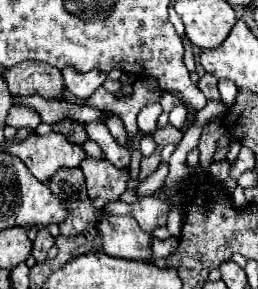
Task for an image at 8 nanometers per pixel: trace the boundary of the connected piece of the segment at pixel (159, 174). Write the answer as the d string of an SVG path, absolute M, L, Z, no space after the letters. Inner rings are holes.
M160 164L158 170L156 170L152 176L148 176L148 178L138 186L140 196L148 196L148 194L152 194L152 192L164 182L166 176L168 176L168 164Z

